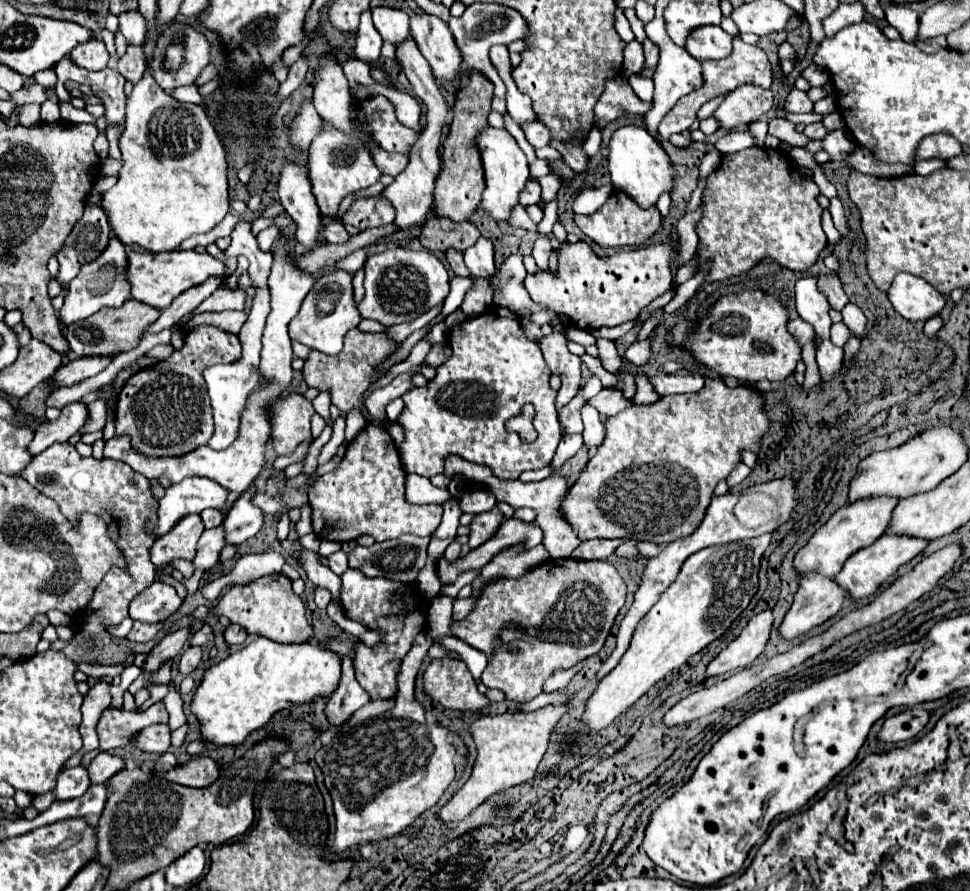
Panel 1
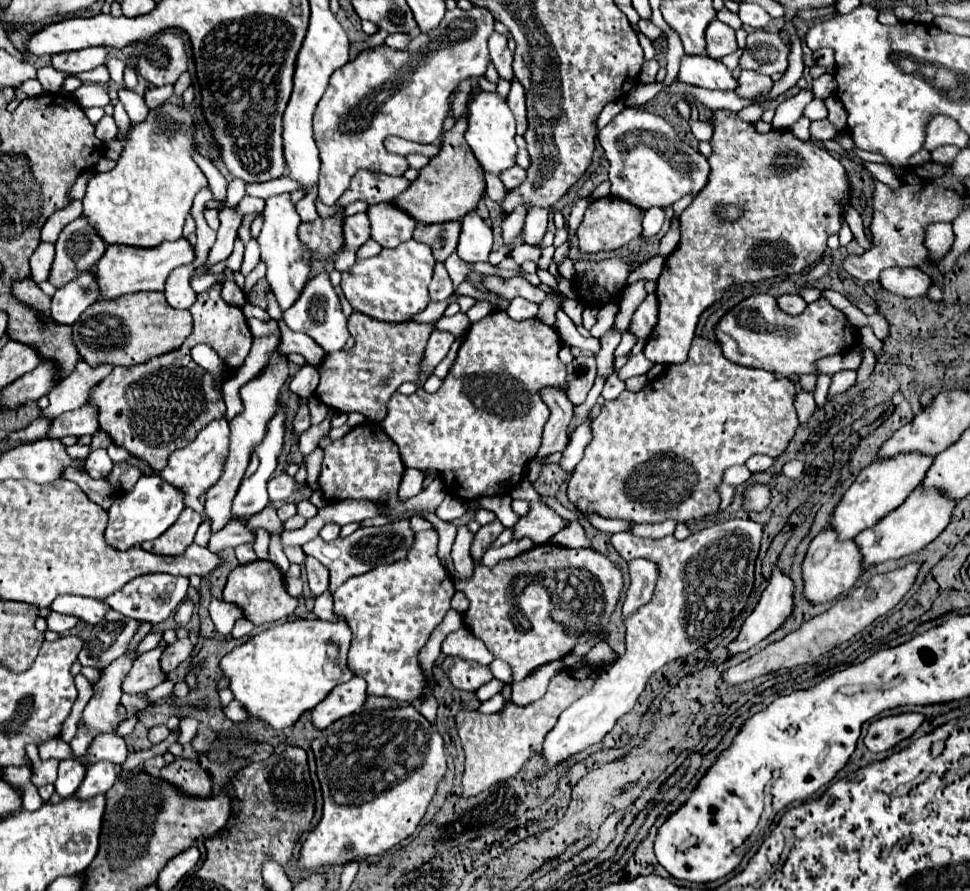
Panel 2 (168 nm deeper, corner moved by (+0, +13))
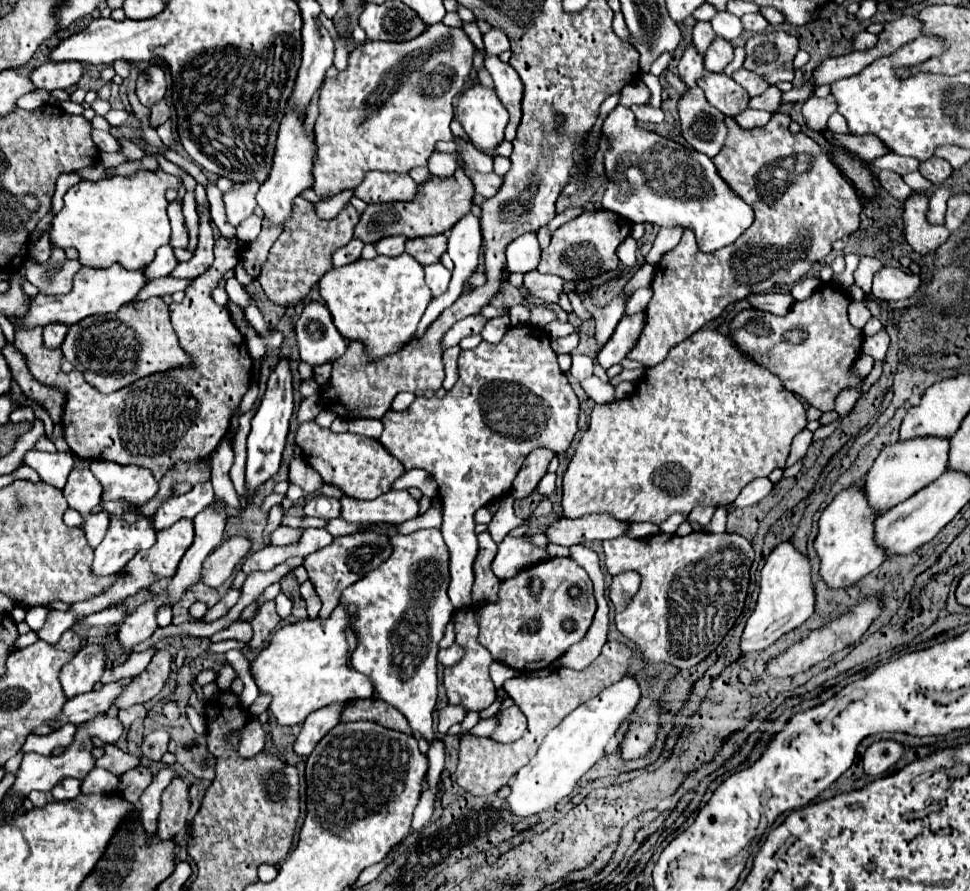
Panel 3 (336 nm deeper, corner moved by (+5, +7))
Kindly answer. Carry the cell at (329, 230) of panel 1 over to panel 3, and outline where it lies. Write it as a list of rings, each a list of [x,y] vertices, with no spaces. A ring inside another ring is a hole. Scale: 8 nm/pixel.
[[[353,239],[345,247],[337,249],[333,255],[333,267],[343,267],[349,263],[355,263],[361,257],[361,249],[363,249],[363,243],[359,239]]]

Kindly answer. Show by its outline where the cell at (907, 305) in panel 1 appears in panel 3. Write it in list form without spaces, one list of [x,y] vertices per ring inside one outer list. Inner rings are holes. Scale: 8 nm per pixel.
[[[883,267],[873,277],[873,297],[881,301],[909,299],[919,287],[919,275],[905,273],[897,267]]]

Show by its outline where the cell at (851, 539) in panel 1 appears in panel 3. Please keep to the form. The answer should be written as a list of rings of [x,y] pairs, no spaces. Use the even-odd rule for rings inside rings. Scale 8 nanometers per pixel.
[[[913,437],[887,445],[863,479],[869,503],[873,503],[873,507],[881,513],[889,511],[897,503],[909,499],[909,495],[917,493],[921,487],[935,481],[947,469],[947,459],[949,437]]]

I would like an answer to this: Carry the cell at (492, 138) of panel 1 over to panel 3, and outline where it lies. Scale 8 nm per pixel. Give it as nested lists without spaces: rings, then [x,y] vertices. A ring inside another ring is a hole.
[[[477,83],[459,97],[457,119],[477,149],[491,151],[503,141],[509,113],[491,87]]]

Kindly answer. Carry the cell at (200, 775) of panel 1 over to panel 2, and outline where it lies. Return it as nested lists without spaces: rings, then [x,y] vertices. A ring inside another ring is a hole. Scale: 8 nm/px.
[[[174,759],[172,763],[160,769],[160,777],[178,785],[182,791],[190,795],[210,795],[212,793],[212,777],[208,771],[200,767],[200,763],[188,759]]]

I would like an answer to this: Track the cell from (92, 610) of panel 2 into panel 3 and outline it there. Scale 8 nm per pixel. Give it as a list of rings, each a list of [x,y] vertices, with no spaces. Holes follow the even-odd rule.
[[[33,607],[33,609],[29,609],[27,615],[25,615],[25,623],[35,631],[45,621],[45,611],[49,611],[49,609],[47,607]]]

